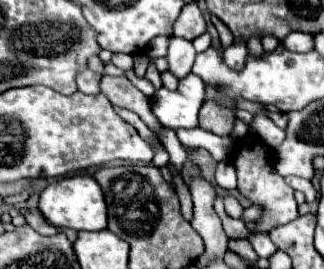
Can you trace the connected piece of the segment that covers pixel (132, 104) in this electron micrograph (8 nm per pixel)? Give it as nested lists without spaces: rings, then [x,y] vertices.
[[[104,75],[100,81],[100,91],[112,101],[112,105],[134,111],[144,123],[148,123],[152,131],[158,133],[158,119],[152,113],[150,99],[142,91],[138,91],[126,77]]]

